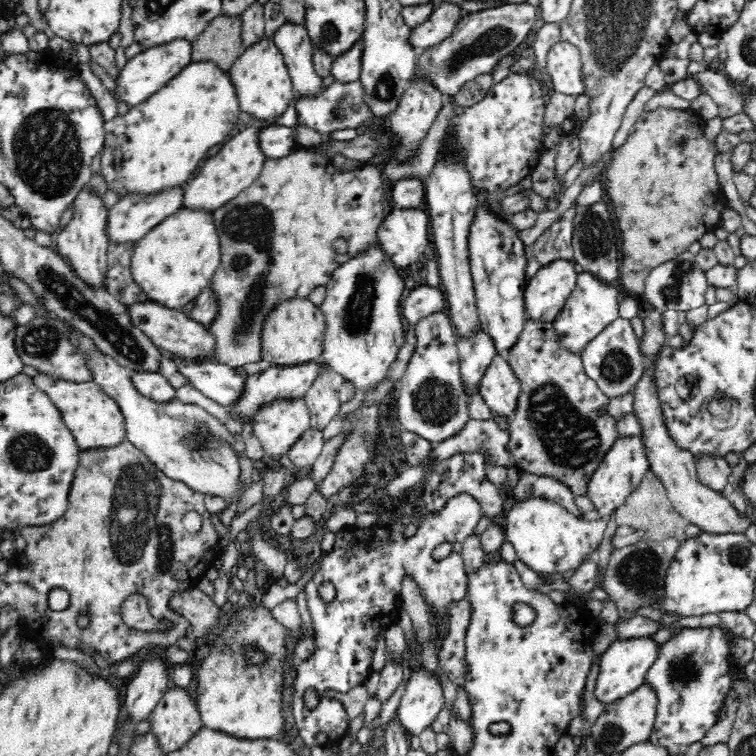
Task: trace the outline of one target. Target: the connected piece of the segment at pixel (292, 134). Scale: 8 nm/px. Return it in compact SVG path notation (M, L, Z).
M275 124L263 128L260 147L264 149L268 159L284 158L284 156L290 156L298 150L303 150L302 146L298 144L298 130L296 128Z

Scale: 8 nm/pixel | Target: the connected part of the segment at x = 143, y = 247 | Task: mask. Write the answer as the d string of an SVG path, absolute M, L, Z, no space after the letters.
M182 206L135 242L131 274L152 302L181 310L184 303L211 284L221 263L219 228L213 211Z

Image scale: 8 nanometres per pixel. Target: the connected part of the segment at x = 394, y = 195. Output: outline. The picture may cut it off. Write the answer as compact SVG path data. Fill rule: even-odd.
M418 176L400 178L388 187L391 206L400 208L425 207L425 184Z

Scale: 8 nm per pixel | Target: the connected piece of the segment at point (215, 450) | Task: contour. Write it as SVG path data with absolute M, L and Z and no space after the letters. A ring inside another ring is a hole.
M68 326L68 329L72 329L72 340L90 353L94 371L92 380L100 384L120 405L126 421L126 438L144 451L166 477L186 484L192 492L216 497L229 506L239 508L249 490L240 463L242 456L247 458L241 431L228 429L228 423L220 421L197 404L186 404L178 398L167 403L157 403L146 398L132 382L135 370L103 354L89 338L79 334L72 326Z

